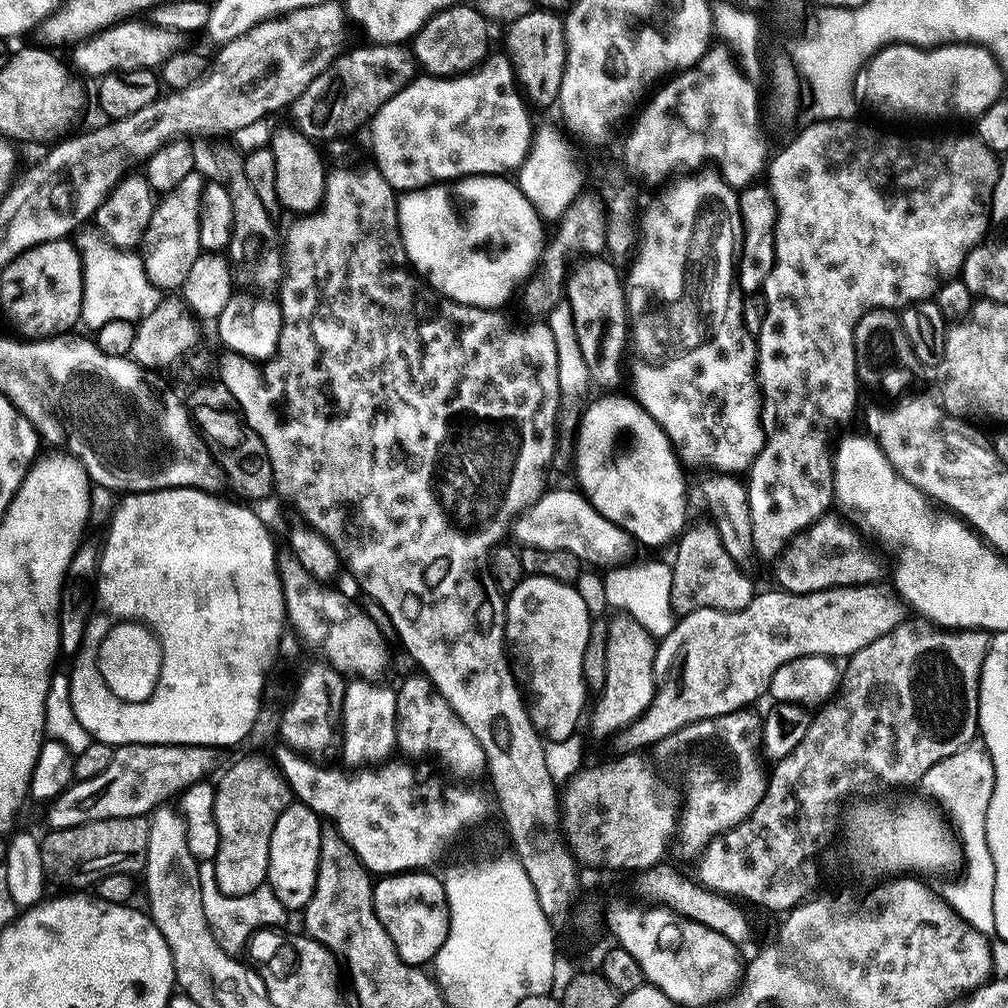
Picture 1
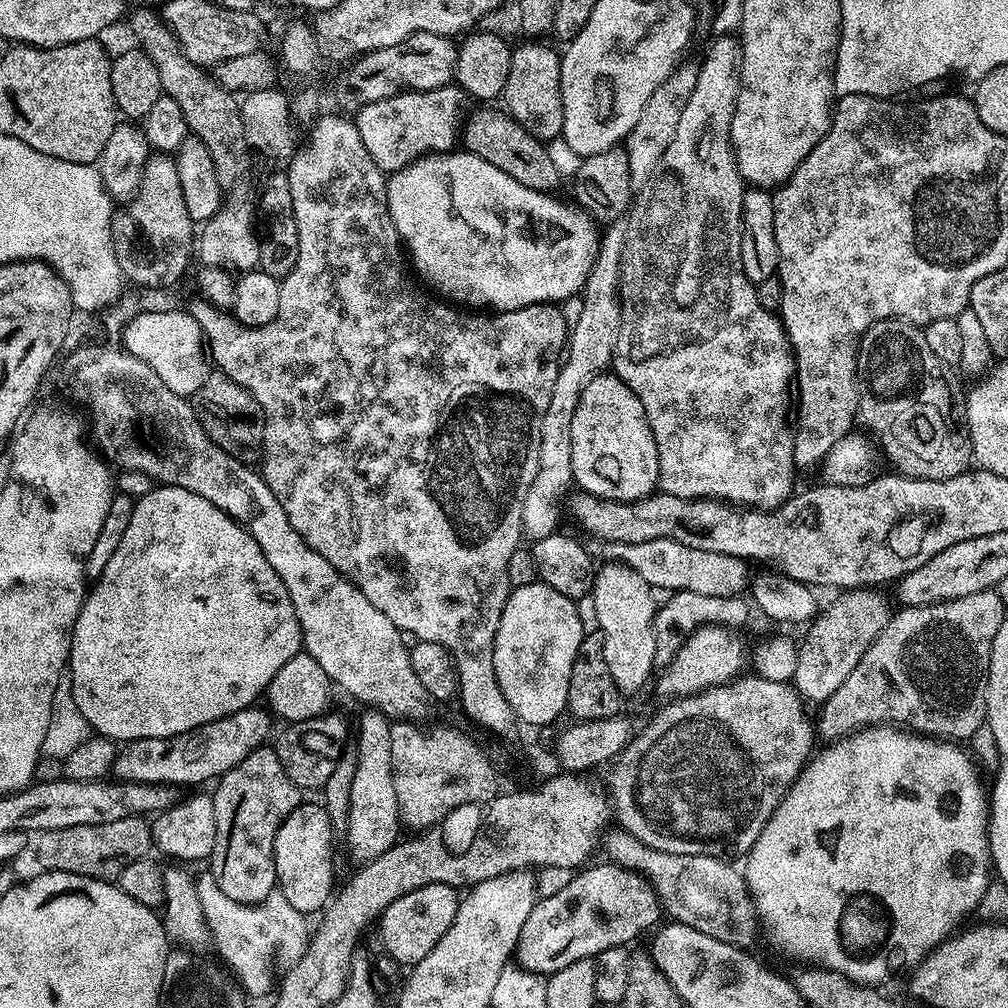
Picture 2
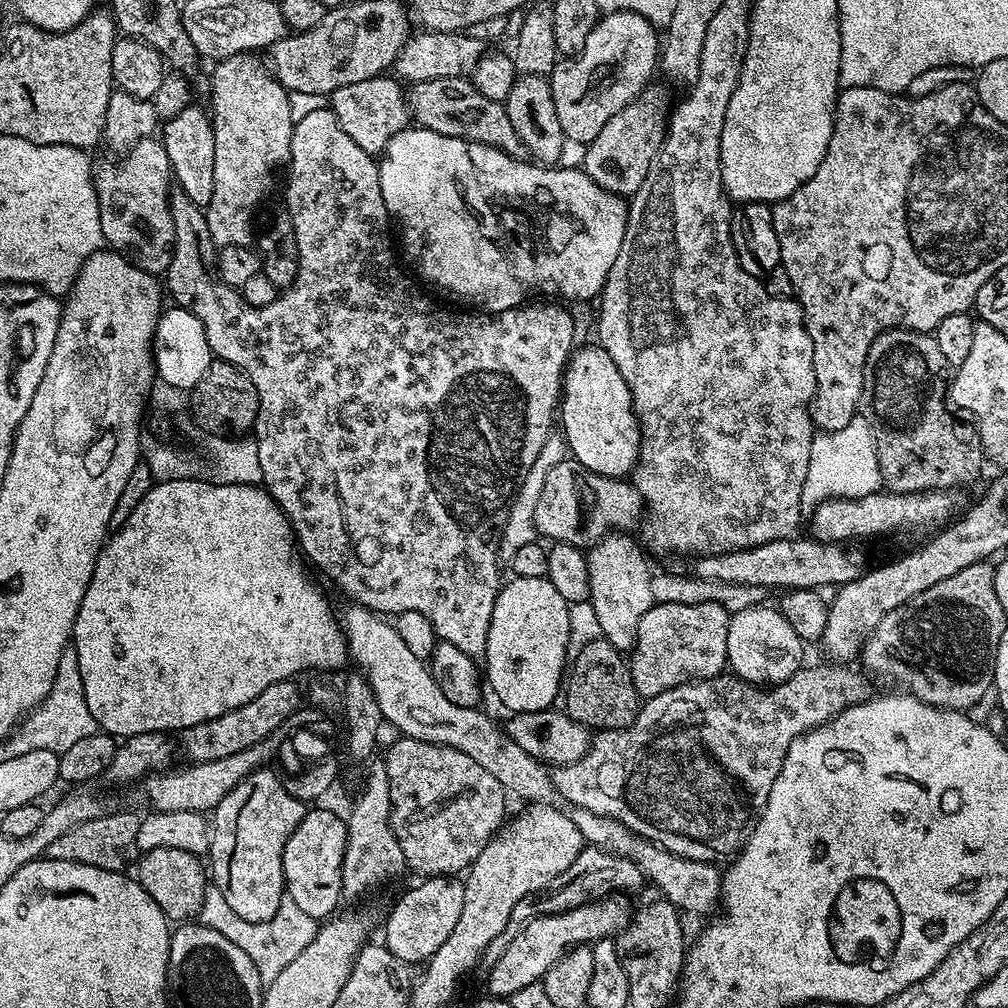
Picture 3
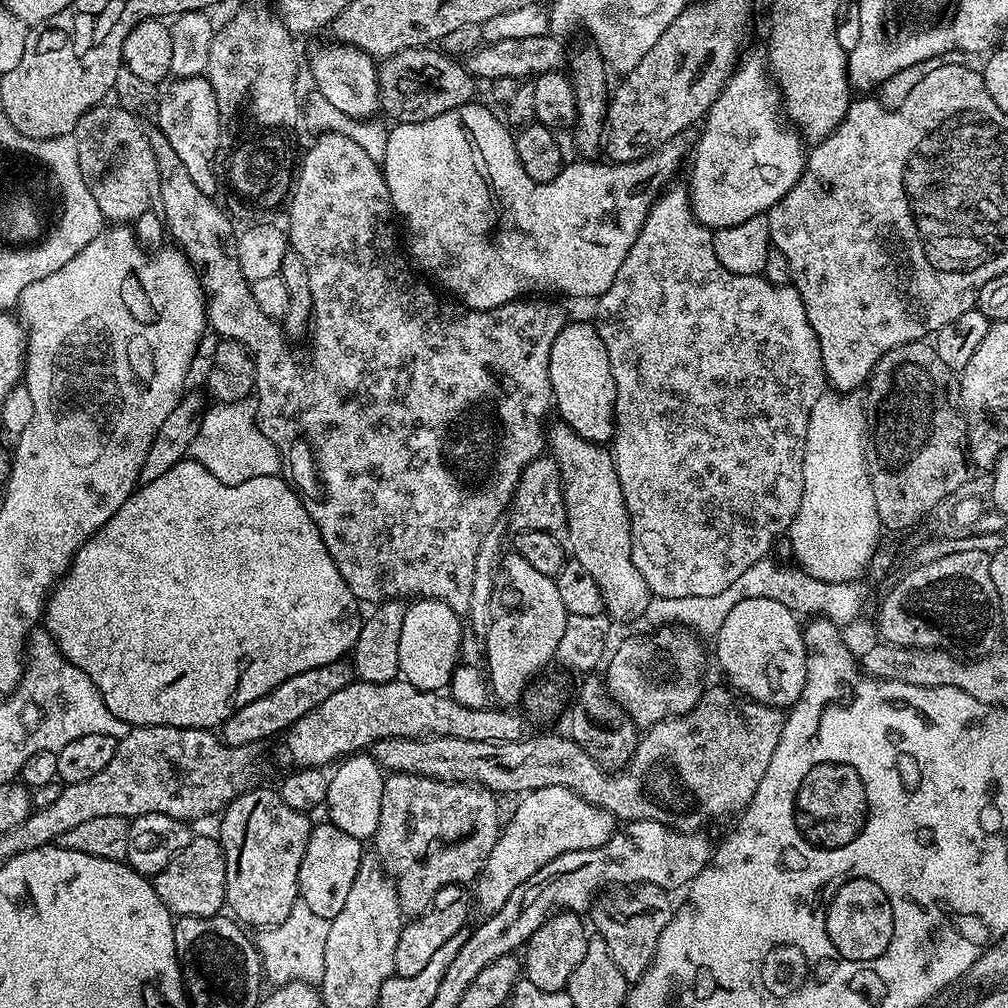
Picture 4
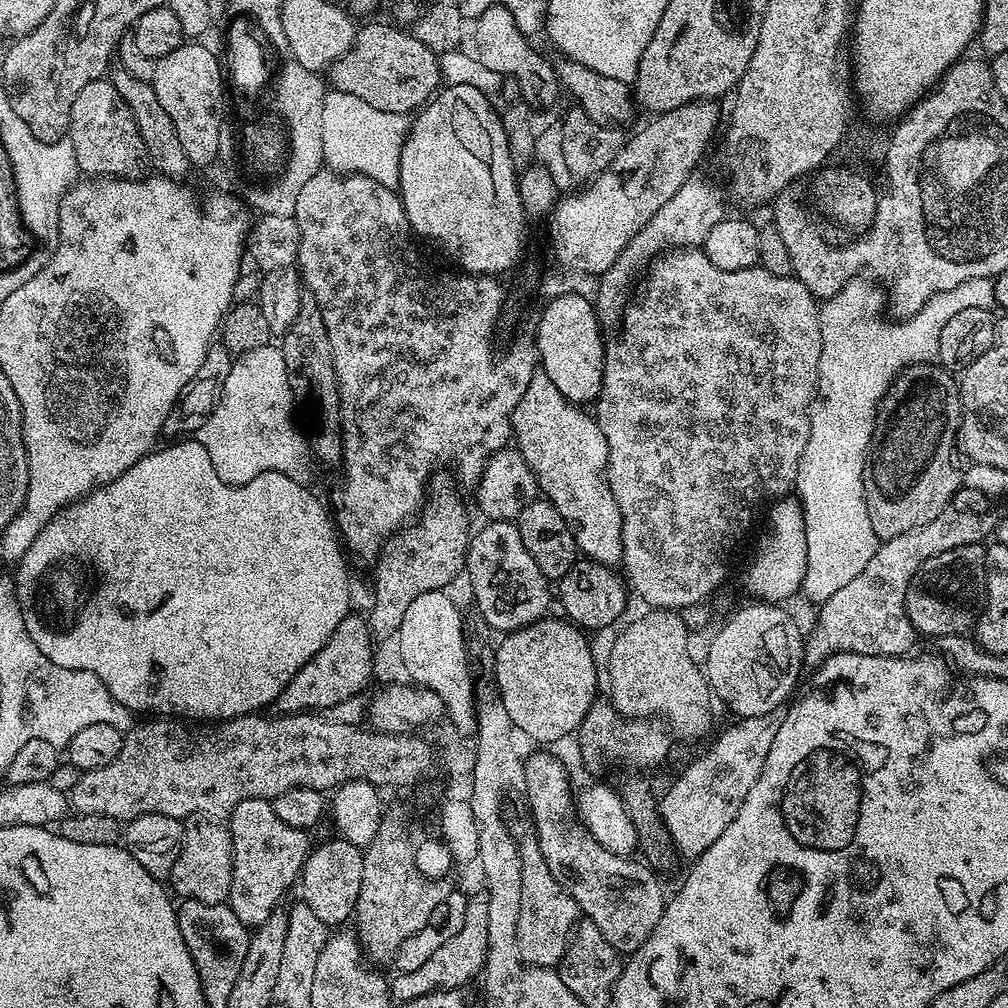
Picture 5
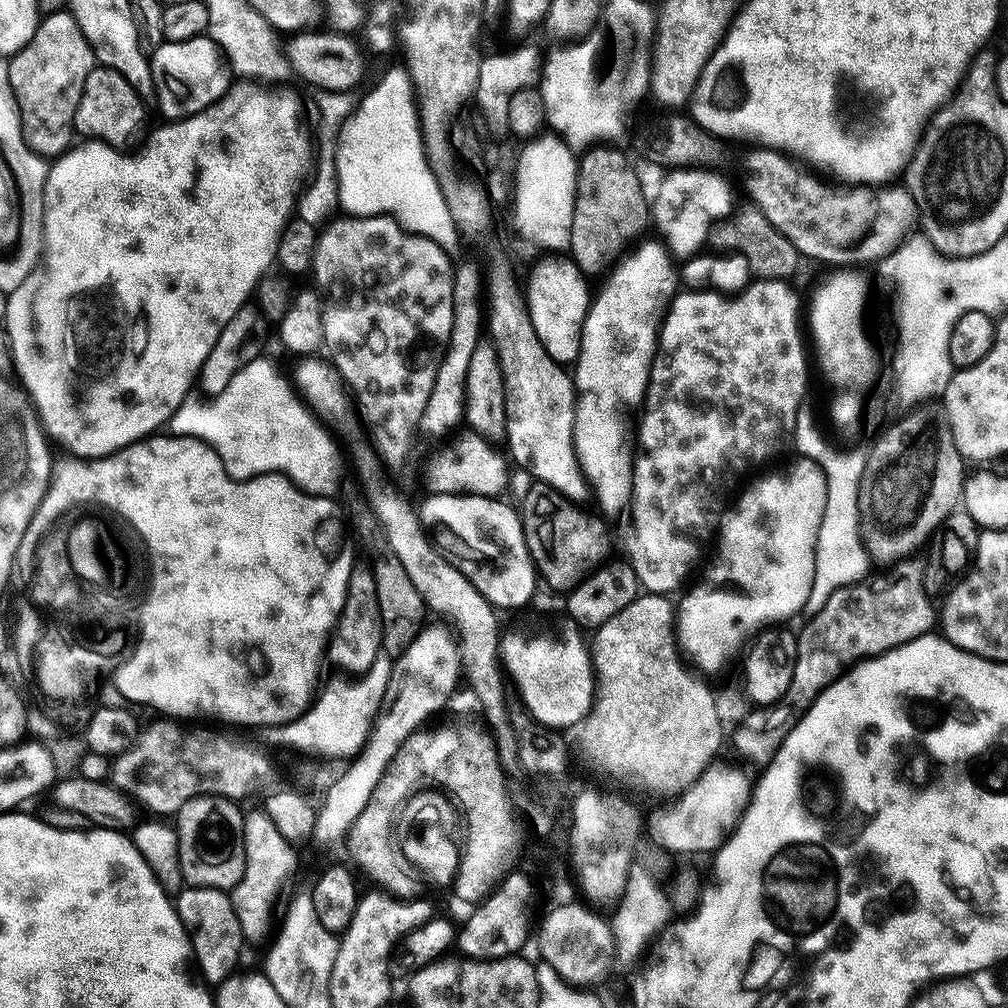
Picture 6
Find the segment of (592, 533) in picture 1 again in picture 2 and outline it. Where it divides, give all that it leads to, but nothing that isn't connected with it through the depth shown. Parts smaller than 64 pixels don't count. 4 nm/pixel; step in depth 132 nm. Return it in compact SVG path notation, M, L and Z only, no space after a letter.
M666 538L633 544L608 544L606 550L609 561L619 562L642 574L642 578L646 578L653 590L668 588L669 593L693 592L711 596L734 596L745 591L744 583L748 580L749 565L737 556L714 554L710 550L694 550L690 546L682 546L682 542Z

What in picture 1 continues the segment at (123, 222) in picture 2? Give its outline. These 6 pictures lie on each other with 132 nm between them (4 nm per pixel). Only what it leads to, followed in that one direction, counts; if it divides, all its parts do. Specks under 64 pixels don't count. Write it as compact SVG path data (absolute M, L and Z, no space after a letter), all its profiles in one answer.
M193 170L156 200L150 226L146 226L144 237L140 239L138 245L140 261L144 263L146 274L155 288L179 289L190 274L190 266L194 266L194 262L200 257L202 249L198 238L198 218L200 195L205 183L205 177L200 177L199 171Z

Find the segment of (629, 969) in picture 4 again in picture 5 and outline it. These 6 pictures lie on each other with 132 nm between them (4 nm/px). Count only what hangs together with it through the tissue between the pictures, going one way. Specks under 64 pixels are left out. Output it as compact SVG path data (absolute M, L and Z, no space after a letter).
M548 752L534 753L532 757L524 760L524 776L522 792L528 795L528 808L532 811L532 824L536 827L534 839L542 850L542 858L546 862L548 872L554 874L558 886L562 886L562 890L566 890L566 894L574 898L586 919L594 926L598 926L598 930L602 930L602 938L606 938L610 946L614 946L621 954L638 951L646 942L646 938L654 934L654 926L658 926L664 913L666 895L664 896L663 888L656 881L657 873L651 868L652 873L646 865L639 864L636 858L632 858L627 861L627 864L629 863L627 876L624 873L625 857L609 855L598 843L593 843L592 853L588 853L587 846L578 837L568 833L568 823L574 820L574 789L572 790L568 772L558 757L551 756Z

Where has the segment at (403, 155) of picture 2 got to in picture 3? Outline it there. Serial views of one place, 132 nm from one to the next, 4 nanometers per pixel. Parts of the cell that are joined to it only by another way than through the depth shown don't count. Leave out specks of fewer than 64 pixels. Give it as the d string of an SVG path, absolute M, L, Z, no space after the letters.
M381 74L354 82L350 86L342 86L334 90L330 97L332 113L338 118L342 130L362 146L362 150L373 154L383 153L384 147L394 138L394 134L403 132L410 124L410 113L405 89L399 79L388 74Z

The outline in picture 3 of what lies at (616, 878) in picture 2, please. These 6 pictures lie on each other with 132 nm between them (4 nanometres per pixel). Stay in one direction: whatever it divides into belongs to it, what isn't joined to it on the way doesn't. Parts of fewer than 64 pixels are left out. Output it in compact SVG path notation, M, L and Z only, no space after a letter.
M609 894L598 900L571 908L565 912L536 914L518 930L518 934L502 950L502 958L487 969L487 995L511 998L518 990L538 984L567 952L581 946L591 946L598 940L615 937L632 920L634 904L624 894Z

